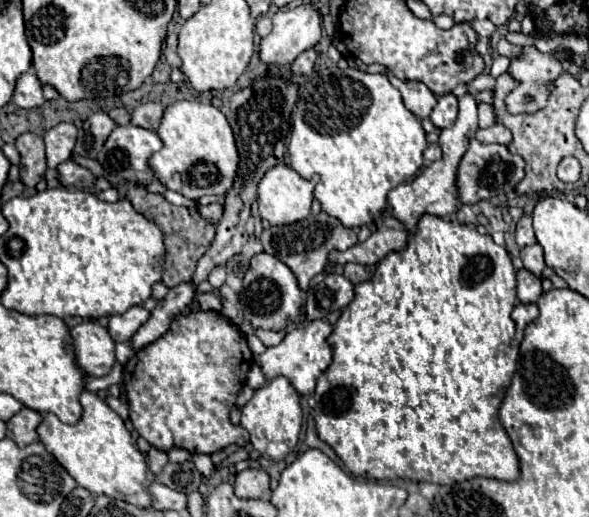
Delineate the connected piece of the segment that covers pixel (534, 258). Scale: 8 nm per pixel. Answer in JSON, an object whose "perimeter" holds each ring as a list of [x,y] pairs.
{"perimeter":[[[539,243],[523,247],[523,249],[521,249],[521,261],[523,261],[525,269],[529,269],[533,275],[541,277],[543,269],[545,269],[545,261],[543,261],[543,247],[541,247]]]}

